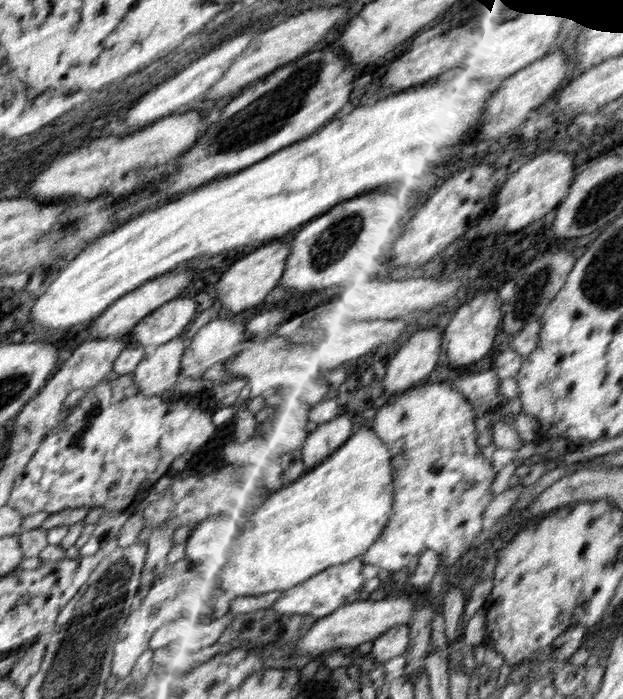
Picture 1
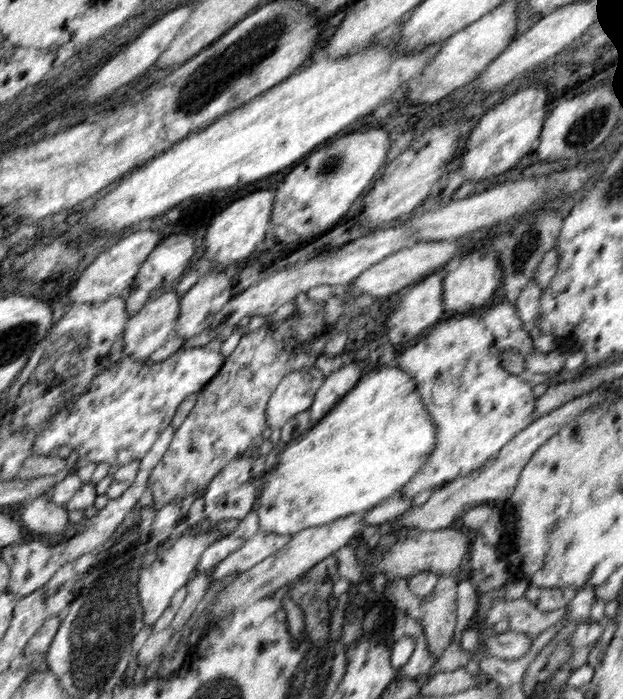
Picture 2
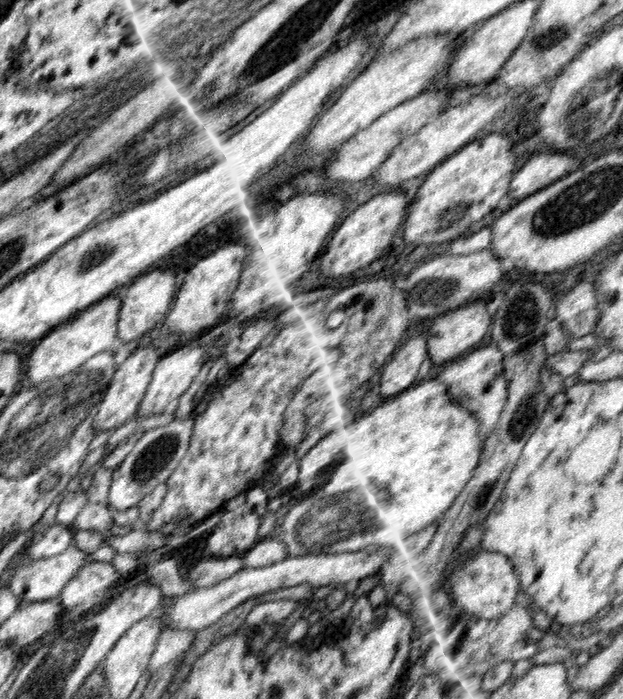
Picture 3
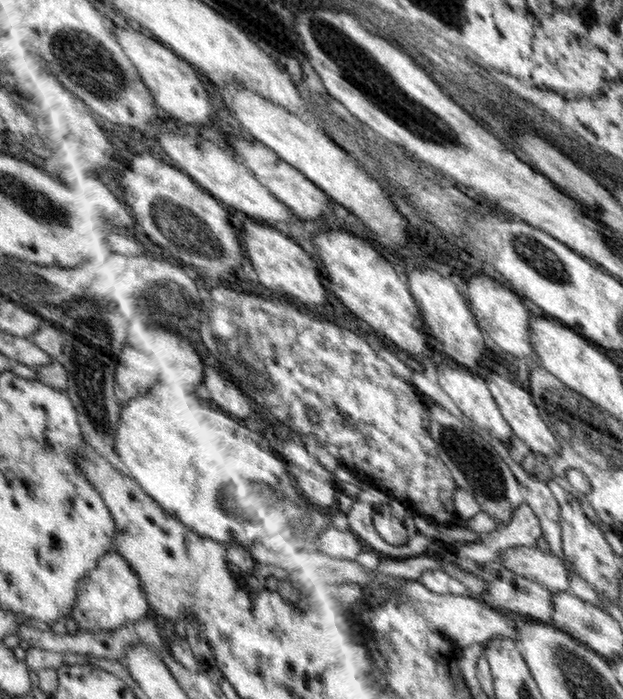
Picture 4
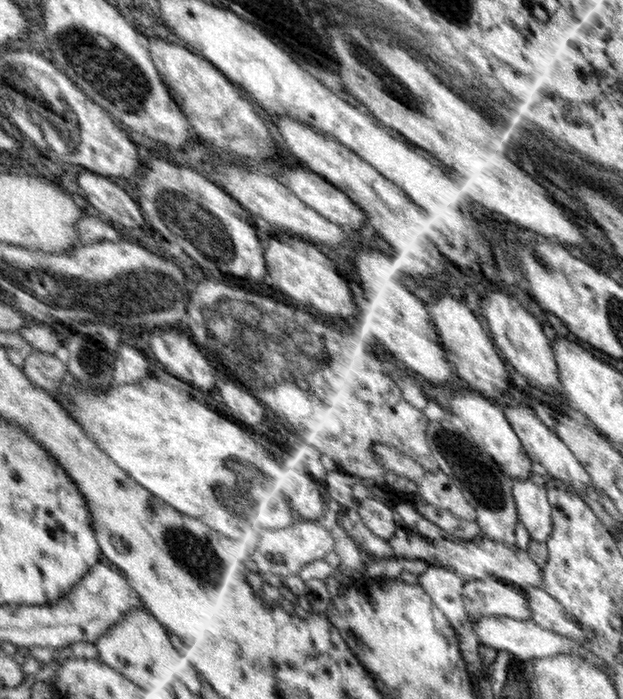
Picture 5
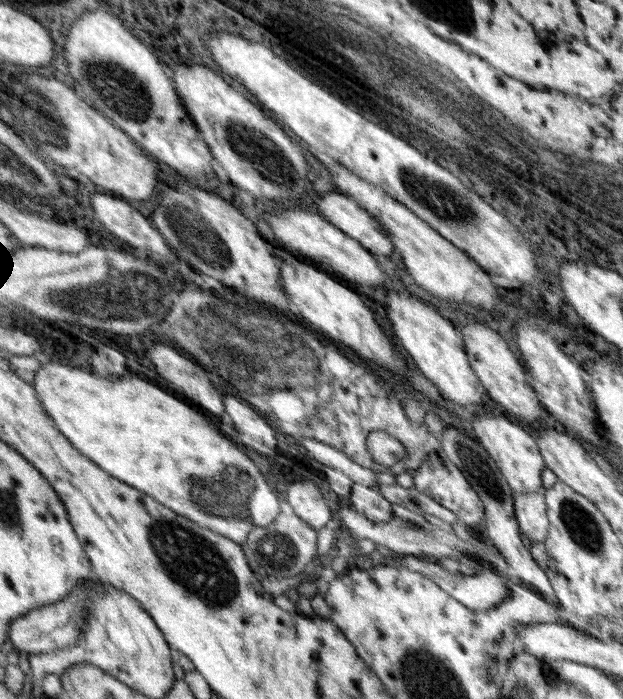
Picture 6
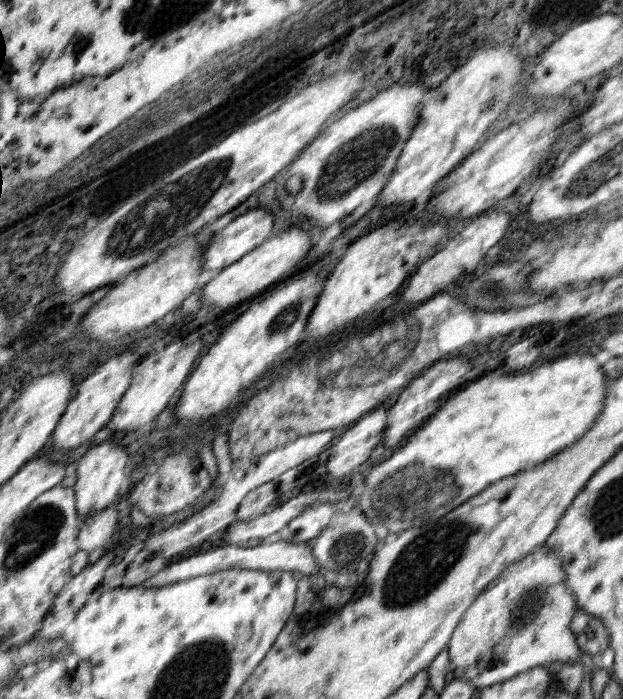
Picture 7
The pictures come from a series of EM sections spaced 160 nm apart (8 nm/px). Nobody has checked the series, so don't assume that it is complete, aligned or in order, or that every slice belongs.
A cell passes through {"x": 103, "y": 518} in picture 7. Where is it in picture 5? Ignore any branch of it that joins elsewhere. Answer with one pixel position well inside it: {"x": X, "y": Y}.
{"x": 533, "y": 511}

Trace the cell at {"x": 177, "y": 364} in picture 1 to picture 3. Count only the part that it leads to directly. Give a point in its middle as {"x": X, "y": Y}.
{"x": 124, "y": 396}

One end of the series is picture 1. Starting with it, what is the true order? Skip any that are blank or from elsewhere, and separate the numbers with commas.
1, 2, 3, 4, 5, 6, 7

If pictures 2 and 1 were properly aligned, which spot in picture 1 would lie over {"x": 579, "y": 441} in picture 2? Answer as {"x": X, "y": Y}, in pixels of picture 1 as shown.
{"x": 561, "y": 518}

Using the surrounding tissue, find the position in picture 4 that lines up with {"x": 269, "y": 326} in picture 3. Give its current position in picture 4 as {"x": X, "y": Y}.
{"x": 358, "y": 326}

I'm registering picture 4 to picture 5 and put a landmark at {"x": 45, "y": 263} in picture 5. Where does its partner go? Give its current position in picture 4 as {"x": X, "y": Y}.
{"x": 39, "y": 263}

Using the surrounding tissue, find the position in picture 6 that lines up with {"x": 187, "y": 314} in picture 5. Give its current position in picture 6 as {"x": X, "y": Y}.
{"x": 183, "y": 319}

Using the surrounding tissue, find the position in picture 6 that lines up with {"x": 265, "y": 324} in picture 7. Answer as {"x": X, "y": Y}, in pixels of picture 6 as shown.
{"x": 357, "y": 324}

